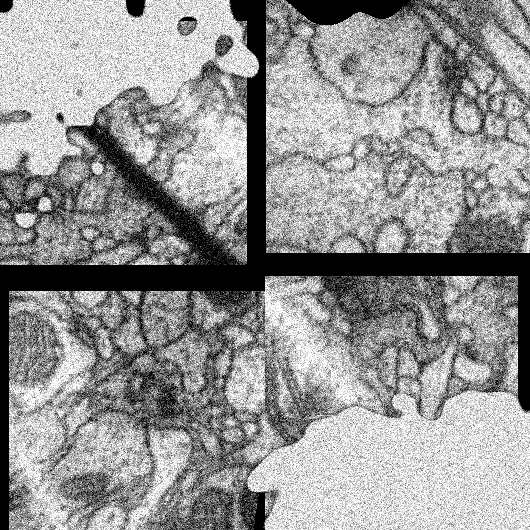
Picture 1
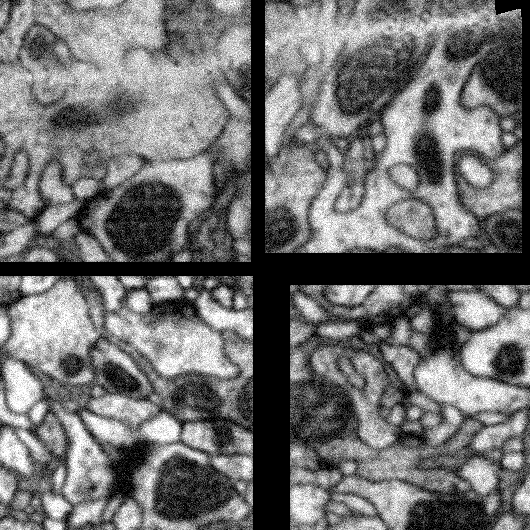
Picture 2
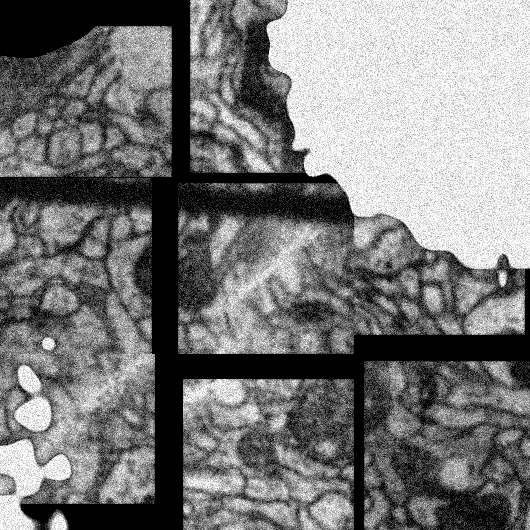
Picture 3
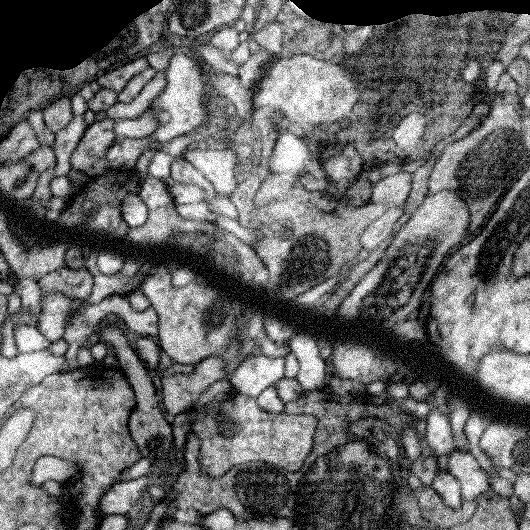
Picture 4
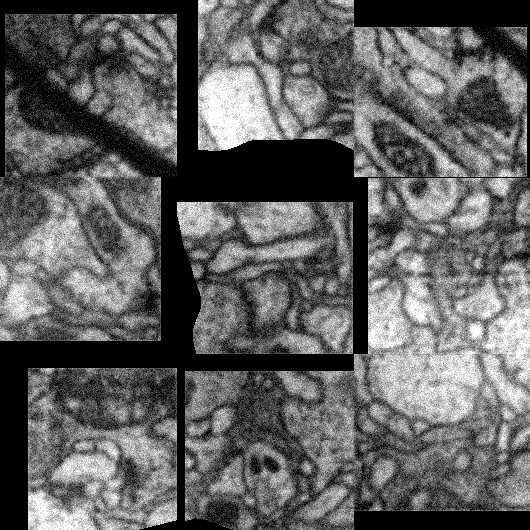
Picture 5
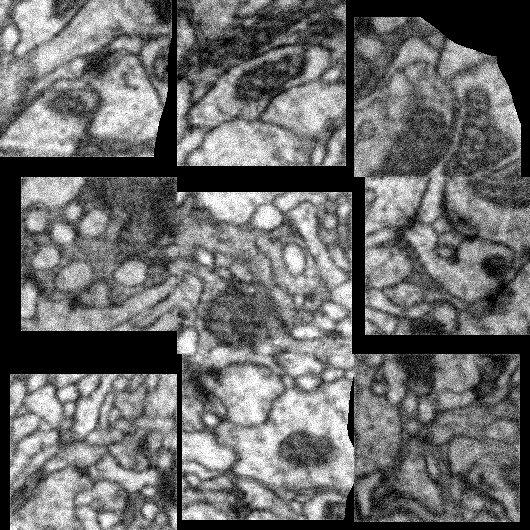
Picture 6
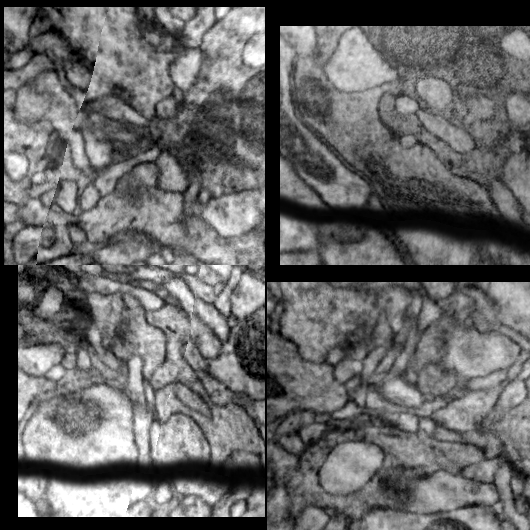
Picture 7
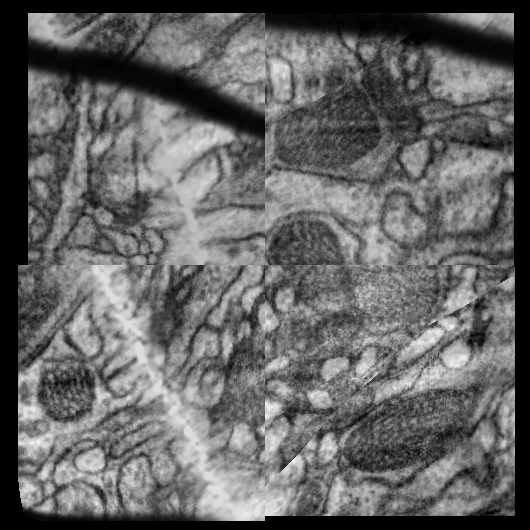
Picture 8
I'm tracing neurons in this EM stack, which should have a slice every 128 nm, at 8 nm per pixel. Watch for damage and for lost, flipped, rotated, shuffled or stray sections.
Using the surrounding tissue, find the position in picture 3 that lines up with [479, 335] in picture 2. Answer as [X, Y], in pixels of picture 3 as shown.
[488, 307]

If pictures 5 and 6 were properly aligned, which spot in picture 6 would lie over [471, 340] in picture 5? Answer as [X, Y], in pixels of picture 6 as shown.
[395, 420]

